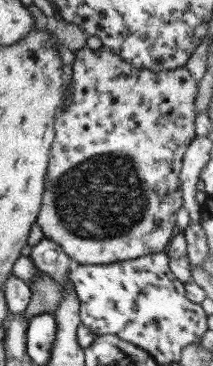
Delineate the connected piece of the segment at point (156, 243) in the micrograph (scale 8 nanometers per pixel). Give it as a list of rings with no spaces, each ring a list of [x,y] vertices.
[[[84,45],[73,52],[73,56],[73,61],[70,63],[71,80],[73,80],[73,85],[69,88],[71,90],[69,92],[70,102],[67,106],[60,106],[58,111],[55,112],[55,119],[53,119],[54,142],[51,143],[50,160],[47,162],[43,194],[35,224],[41,228],[43,237],[53,240],[70,259],[76,260],[79,265],[113,264],[161,252],[169,244],[171,236],[176,231],[173,214],[182,207],[179,172],[181,171],[184,152],[195,135],[194,99],[197,93],[197,81],[191,79],[189,72],[184,67],[160,72],[134,68],[119,56],[116,56],[113,51],[103,47],[97,48],[97,50],[89,50]]]

